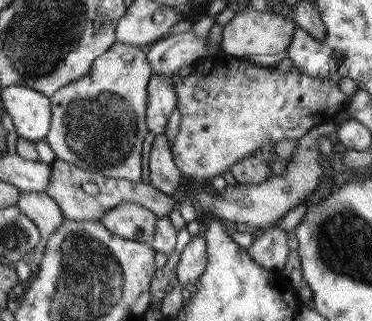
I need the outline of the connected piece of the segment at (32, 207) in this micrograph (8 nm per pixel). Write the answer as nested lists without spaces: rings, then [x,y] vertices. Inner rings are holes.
[[[21,192],[16,206],[27,215],[41,233],[41,241],[34,248],[34,262],[40,264],[49,237],[65,222],[61,207],[45,192]]]

